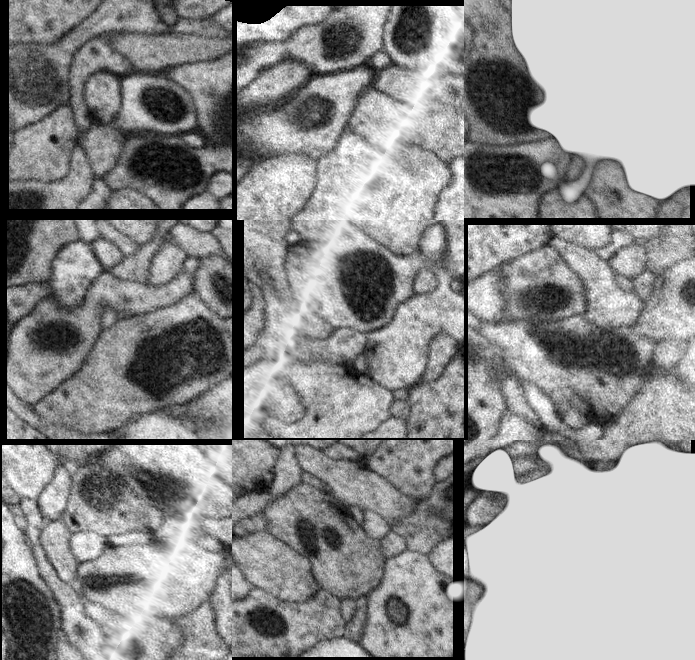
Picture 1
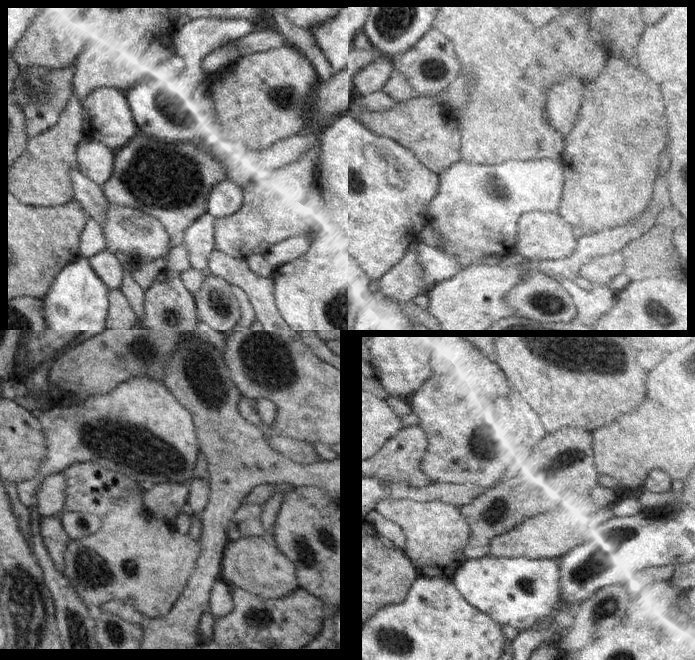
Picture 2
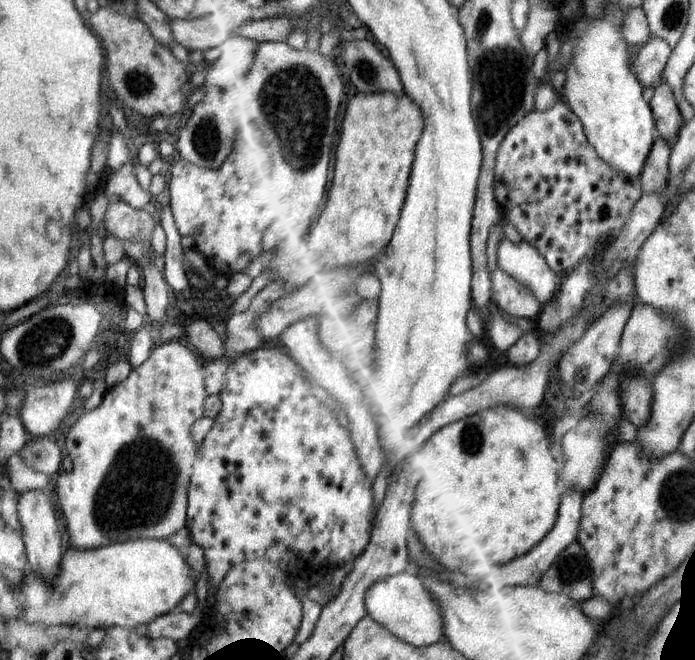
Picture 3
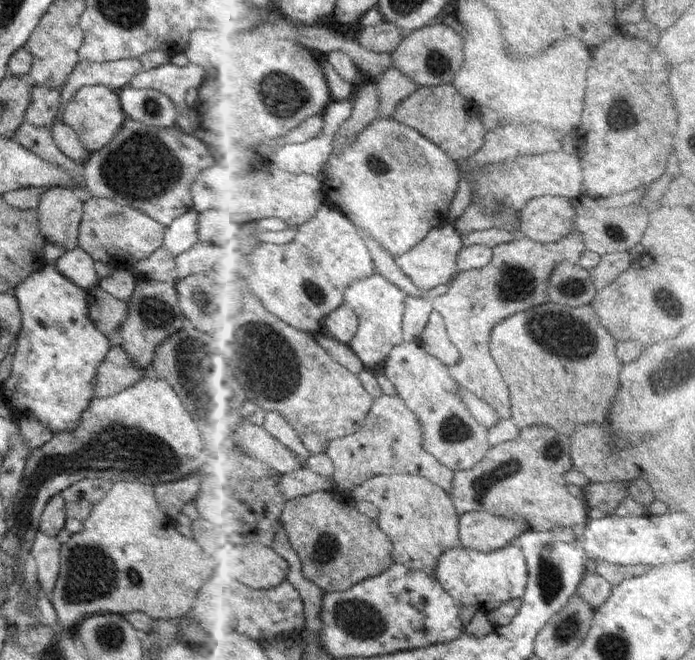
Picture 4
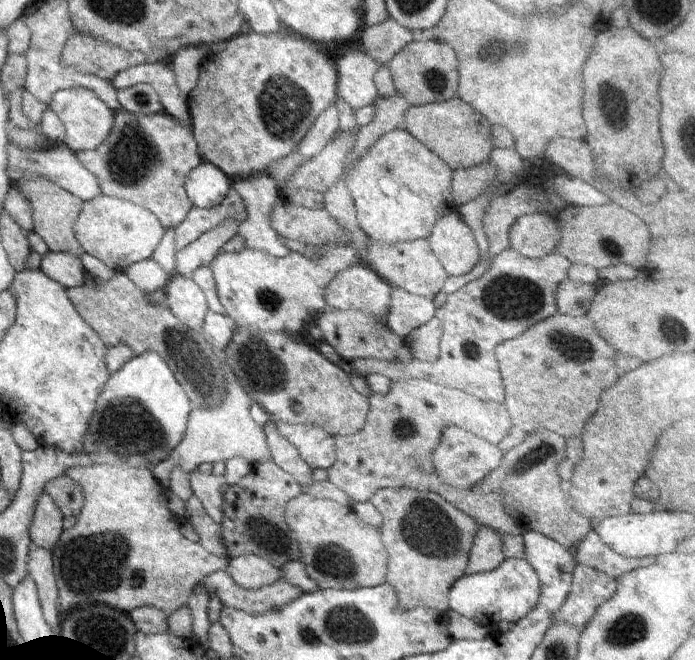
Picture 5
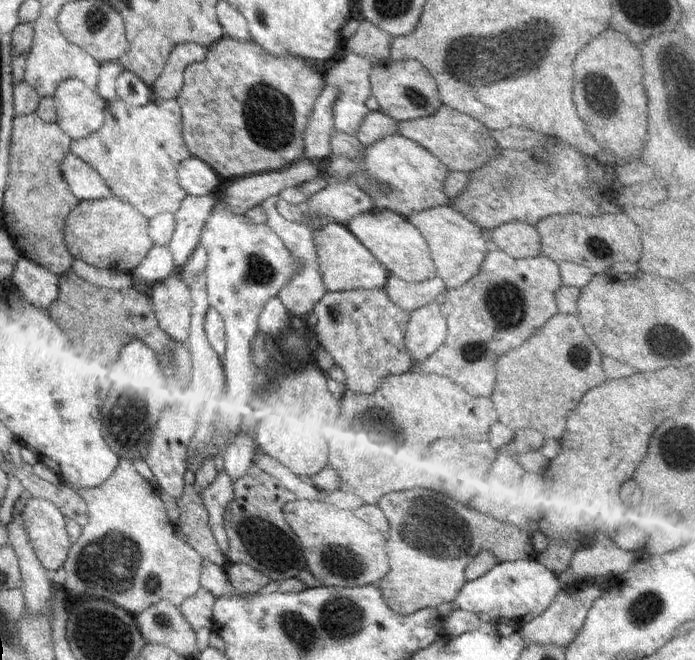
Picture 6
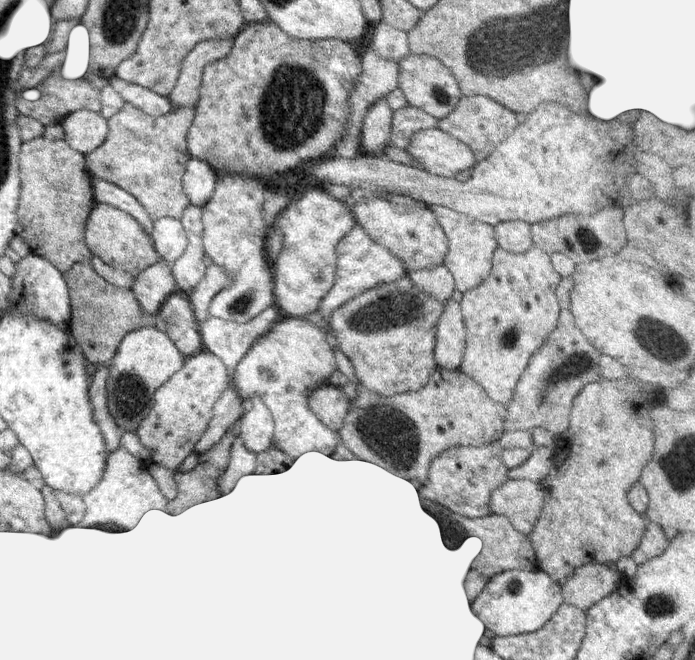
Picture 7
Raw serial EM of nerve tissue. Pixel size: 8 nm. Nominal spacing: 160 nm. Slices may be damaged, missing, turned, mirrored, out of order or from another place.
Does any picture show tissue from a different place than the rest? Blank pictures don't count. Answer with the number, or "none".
3

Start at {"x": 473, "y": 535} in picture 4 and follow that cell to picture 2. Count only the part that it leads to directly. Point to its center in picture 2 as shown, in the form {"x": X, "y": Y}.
{"x": 549, "y": 537}

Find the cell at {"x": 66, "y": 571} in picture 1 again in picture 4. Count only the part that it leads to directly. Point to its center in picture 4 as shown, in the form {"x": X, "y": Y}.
{"x": 45, "y": 548}

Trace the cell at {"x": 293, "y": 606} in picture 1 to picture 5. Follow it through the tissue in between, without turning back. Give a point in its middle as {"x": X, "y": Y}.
{"x": 256, "y": 603}

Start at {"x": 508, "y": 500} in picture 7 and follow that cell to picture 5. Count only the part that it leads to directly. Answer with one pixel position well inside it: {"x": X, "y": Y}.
{"x": 395, "y": 449}

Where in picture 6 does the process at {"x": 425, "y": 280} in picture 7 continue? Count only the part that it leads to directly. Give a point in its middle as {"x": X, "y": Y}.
{"x": 409, "y": 297}

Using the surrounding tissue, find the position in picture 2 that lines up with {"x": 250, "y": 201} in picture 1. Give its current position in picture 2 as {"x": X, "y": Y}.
{"x": 256, "y": 203}

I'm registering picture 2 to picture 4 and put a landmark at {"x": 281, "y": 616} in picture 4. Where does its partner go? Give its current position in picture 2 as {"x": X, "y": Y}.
{"x": 273, "y": 615}

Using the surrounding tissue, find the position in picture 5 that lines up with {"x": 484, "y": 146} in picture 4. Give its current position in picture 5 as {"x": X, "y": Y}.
{"x": 483, "y": 156}

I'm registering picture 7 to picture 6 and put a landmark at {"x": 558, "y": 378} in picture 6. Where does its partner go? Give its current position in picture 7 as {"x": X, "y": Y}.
{"x": 565, "y": 374}

